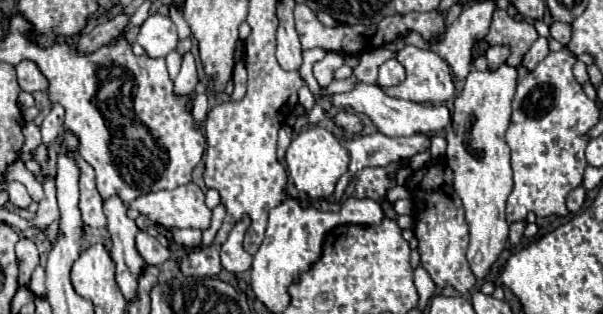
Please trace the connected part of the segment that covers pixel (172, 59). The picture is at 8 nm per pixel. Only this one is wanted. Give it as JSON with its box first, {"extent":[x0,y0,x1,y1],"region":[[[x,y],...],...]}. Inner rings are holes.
{"extent":[166,50,182,78],"region":[[[174,50],[174,52],[170,52],[168,56],[166,56],[166,64],[168,64],[168,72],[170,72],[170,76],[174,78],[178,72],[180,72],[180,64],[182,64],[182,56]]]}

